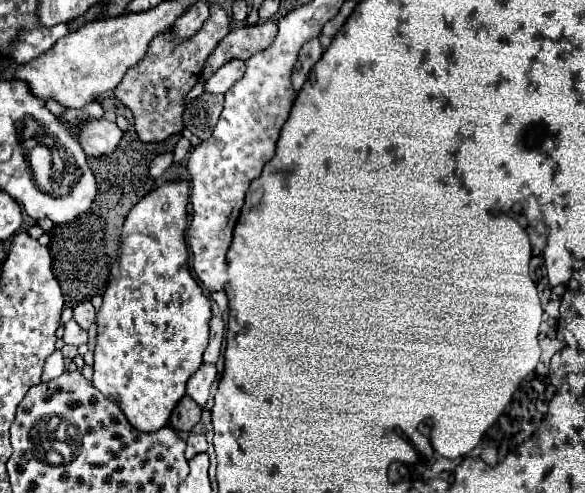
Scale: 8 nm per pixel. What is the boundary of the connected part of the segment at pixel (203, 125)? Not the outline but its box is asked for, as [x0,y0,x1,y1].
[183,92,223,140]

